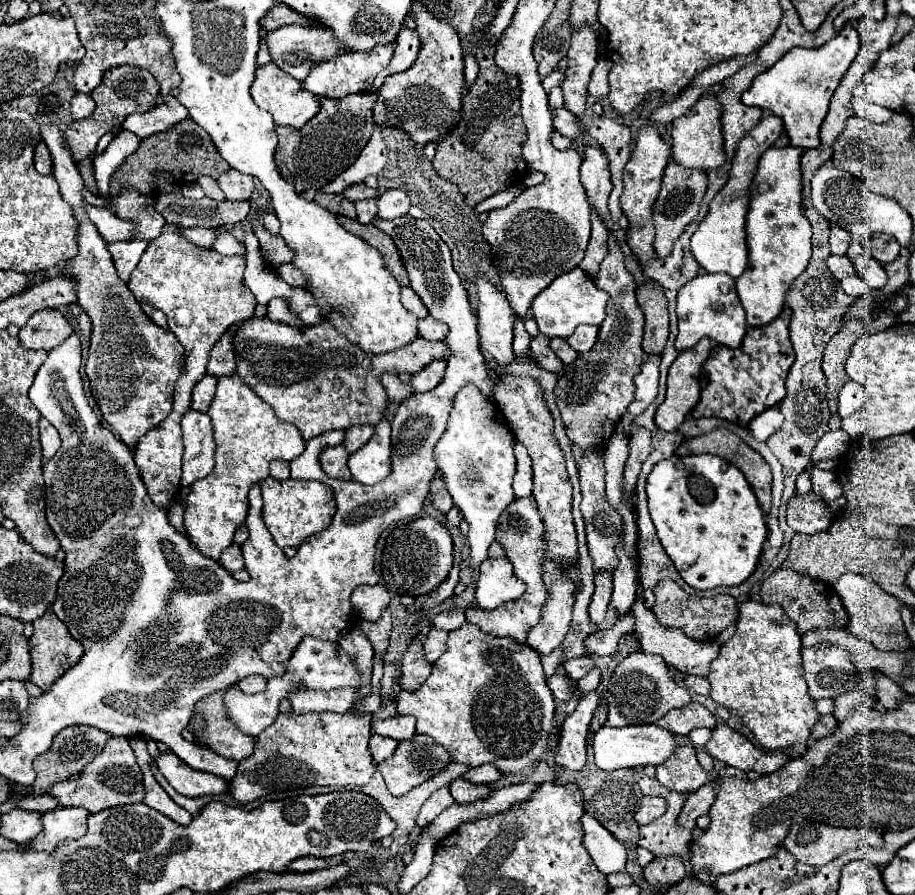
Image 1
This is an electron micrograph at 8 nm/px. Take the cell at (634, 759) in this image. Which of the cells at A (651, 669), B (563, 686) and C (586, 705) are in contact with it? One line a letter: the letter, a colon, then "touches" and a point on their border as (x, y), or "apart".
A: touches (629, 724)
B: apart
C: touches (588, 743)

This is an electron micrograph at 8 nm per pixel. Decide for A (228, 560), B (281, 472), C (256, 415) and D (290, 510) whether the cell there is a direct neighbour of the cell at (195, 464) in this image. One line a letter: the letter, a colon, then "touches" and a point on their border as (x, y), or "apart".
A: apart
B: apart
C: touches (214, 452)
D: apart

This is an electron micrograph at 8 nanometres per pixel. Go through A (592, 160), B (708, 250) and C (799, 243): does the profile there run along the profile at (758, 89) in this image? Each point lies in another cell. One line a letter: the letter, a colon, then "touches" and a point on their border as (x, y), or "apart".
A: apart
B: touches (776, 116)
C: touches (796, 146)

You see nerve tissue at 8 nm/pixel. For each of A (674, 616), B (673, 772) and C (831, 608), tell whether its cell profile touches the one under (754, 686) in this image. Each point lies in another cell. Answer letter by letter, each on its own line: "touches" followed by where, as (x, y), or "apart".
A: touches (737, 613)
B: apart
C: touches (785, 614)

